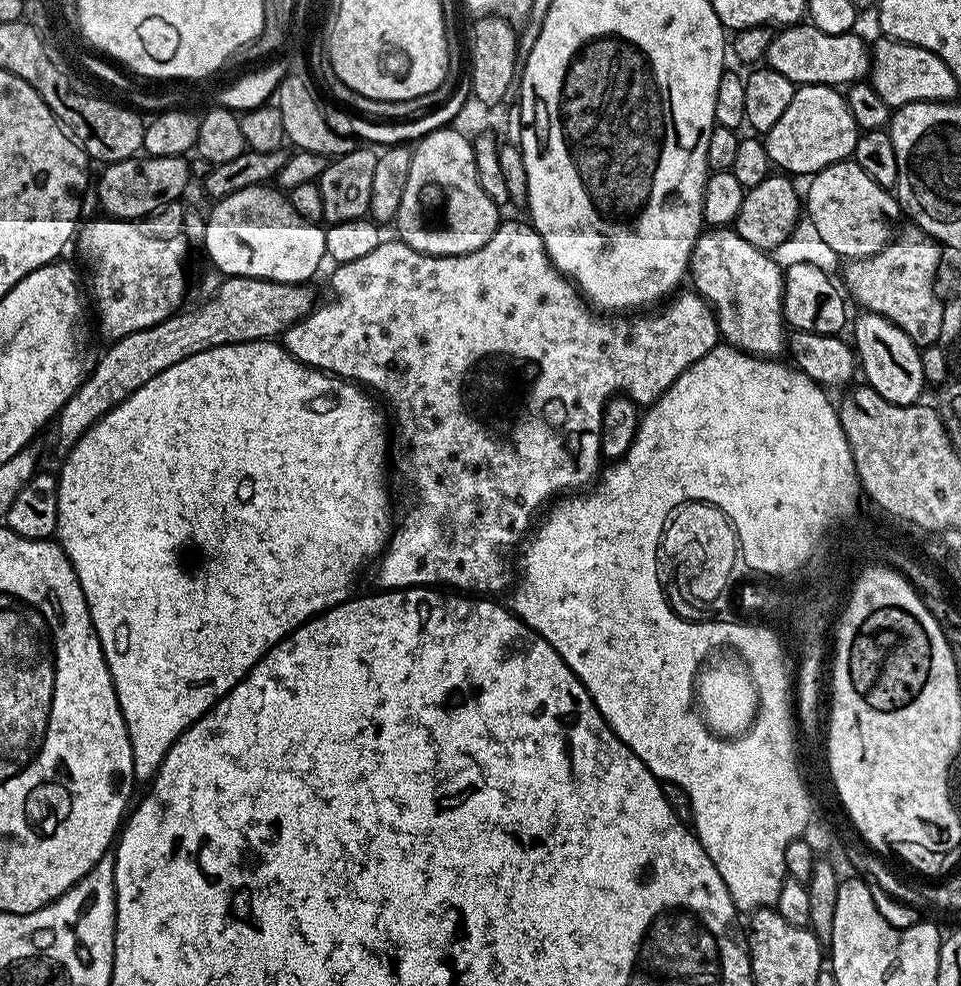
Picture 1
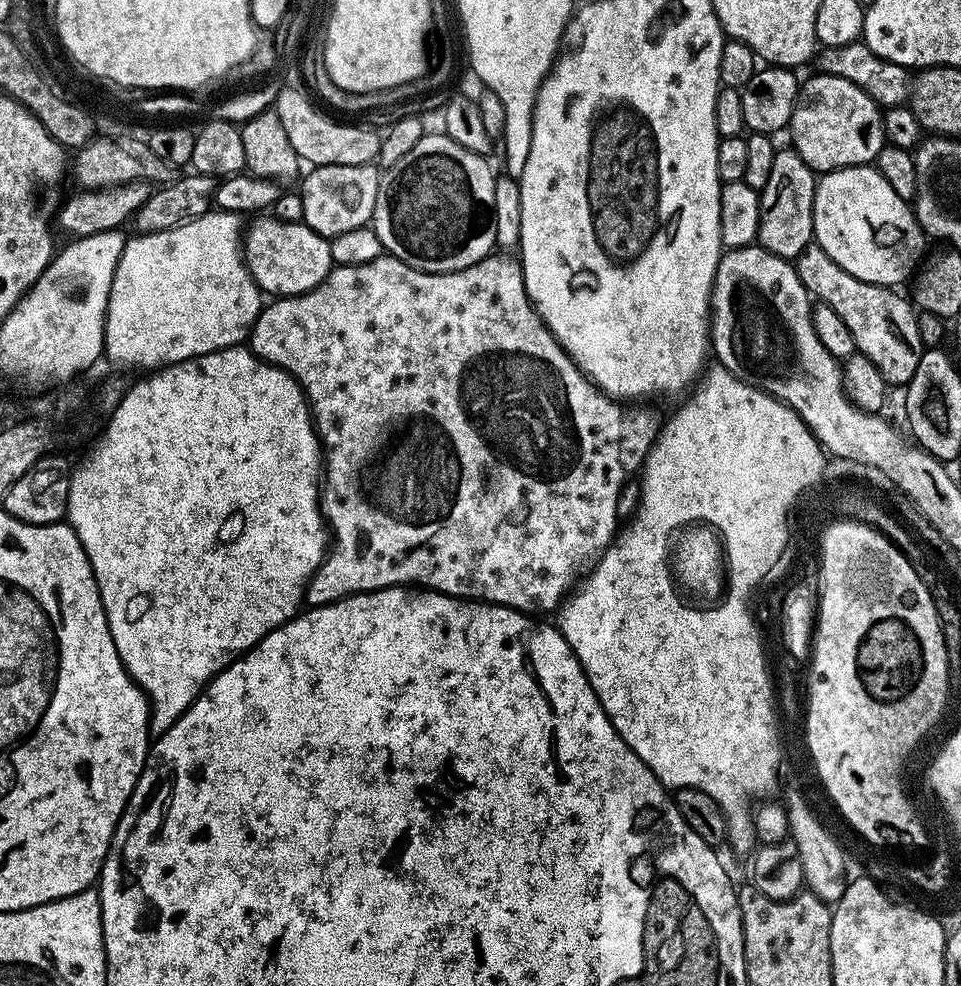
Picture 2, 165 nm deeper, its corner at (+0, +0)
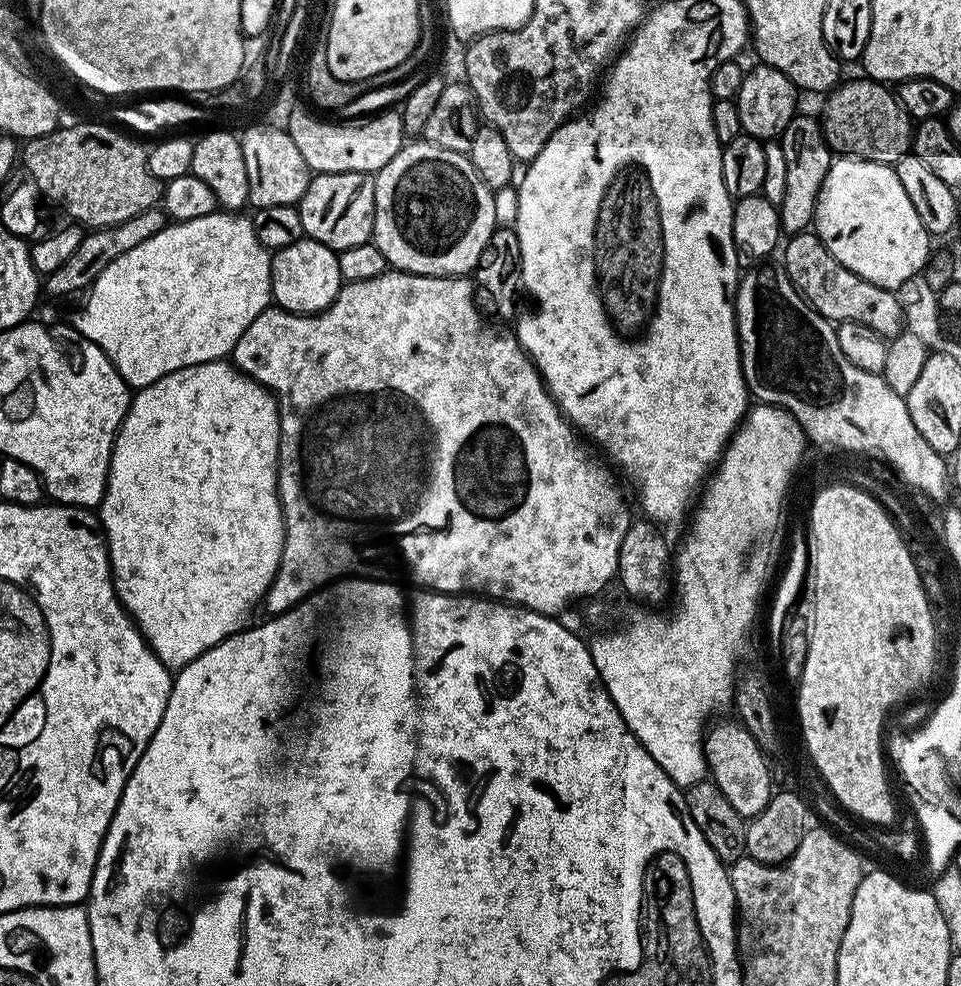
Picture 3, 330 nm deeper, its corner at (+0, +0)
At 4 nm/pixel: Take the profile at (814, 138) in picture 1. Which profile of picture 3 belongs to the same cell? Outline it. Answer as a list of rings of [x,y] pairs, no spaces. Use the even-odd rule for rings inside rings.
[[[871,78],[864,80],[848,80],[827,93],[822,115],[824,137],[833,153],[843,154],[845,157],[856,157],[861,160],[873,160],[879,164],[895,165],[903,156],[909,155],[912,150],[912,133],[914,121],[908,112],[900,105],[897,93],[891,87]]]

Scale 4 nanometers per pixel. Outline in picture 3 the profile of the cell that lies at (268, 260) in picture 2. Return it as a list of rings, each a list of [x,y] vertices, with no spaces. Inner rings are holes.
[[[302,239],[279,249],[272,257],[272,299],[288,312],[323,312],[340,292],[338,255],[316,240]]]

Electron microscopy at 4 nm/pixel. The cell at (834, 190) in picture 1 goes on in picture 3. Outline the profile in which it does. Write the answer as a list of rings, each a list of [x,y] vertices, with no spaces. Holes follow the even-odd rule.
[[[859,158],[833,159],[818,194],[814,231],[826,250],[830,250],[832,257],[842,262],[846,270],[858,274],[866,282],[874,282],[874,286],[893,290],[899,288],[906,279],[925,271],[934,248],[926,226],[922,226],[922,218],[918,218],[918,210],[914,210],[914,202],[910,202],[902,182],[898,182],[895,167]]]

